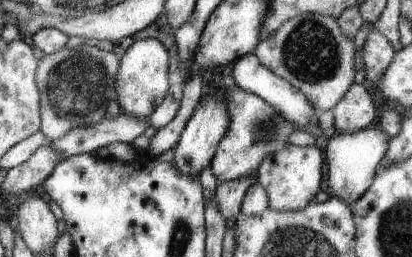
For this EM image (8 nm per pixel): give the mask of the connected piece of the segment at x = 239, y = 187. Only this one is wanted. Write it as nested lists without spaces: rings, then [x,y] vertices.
[[[255,175],[217,184],[212,196],[225,221],[230,217],[236,217],[240,211],[245,190],[252,183],[256,183]]]

